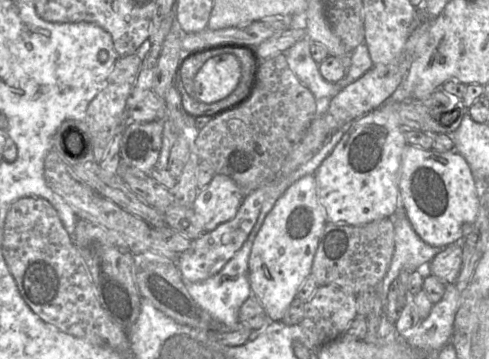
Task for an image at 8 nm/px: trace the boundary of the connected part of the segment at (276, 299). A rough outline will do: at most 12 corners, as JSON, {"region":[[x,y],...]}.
{"region":[[315,175],[266,216],[249,281],[281,321],[312,273],[327,219]]}

